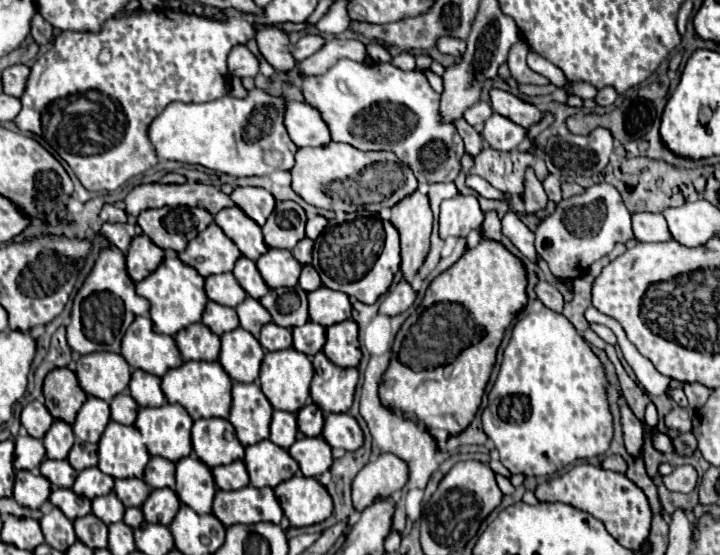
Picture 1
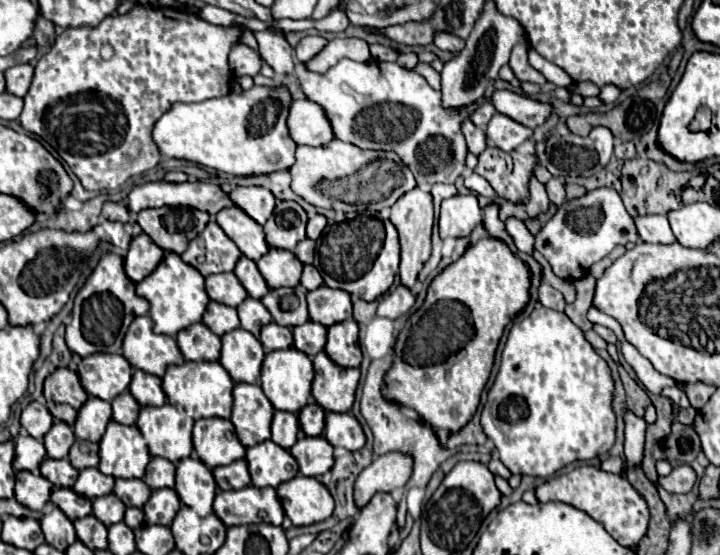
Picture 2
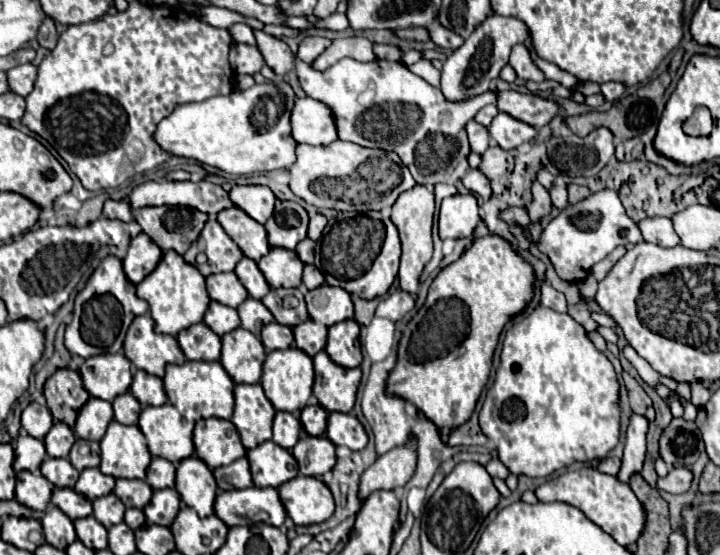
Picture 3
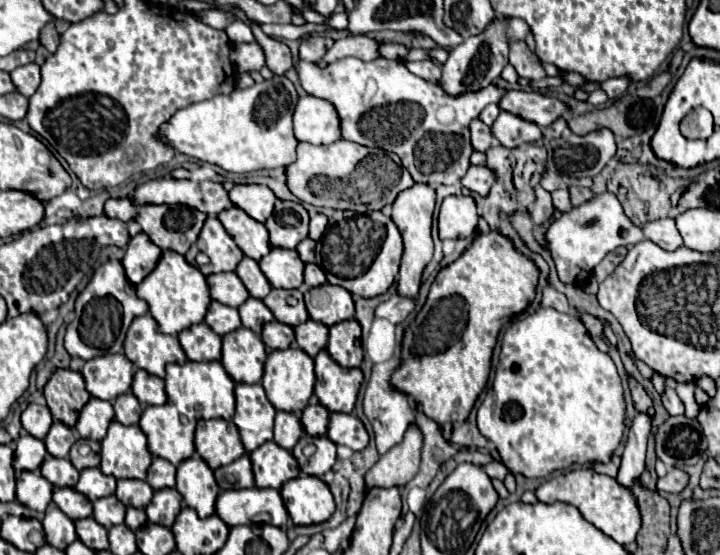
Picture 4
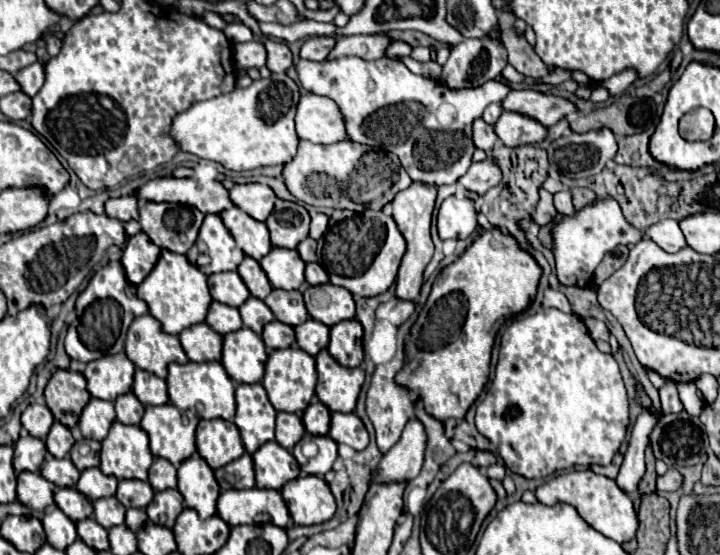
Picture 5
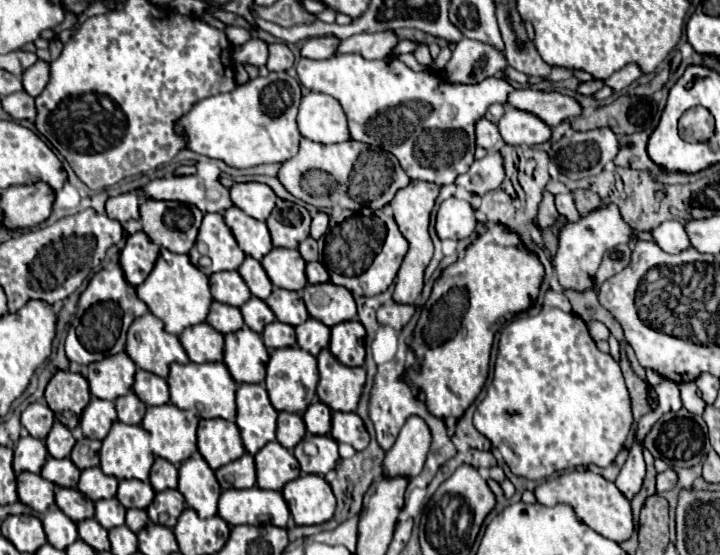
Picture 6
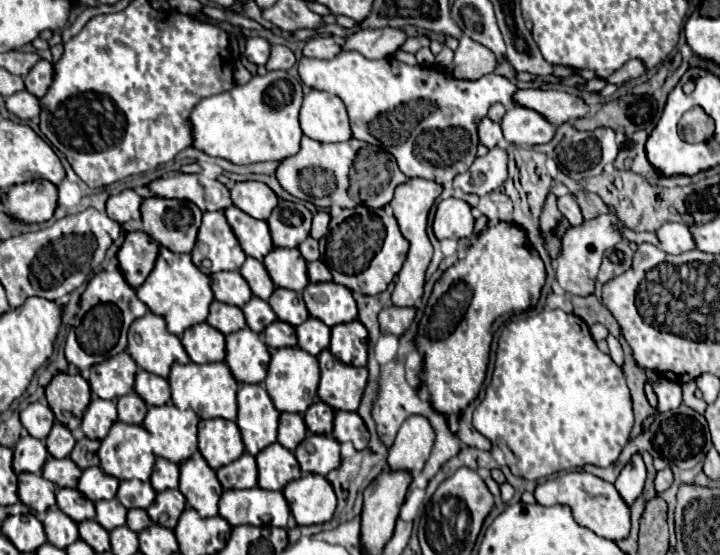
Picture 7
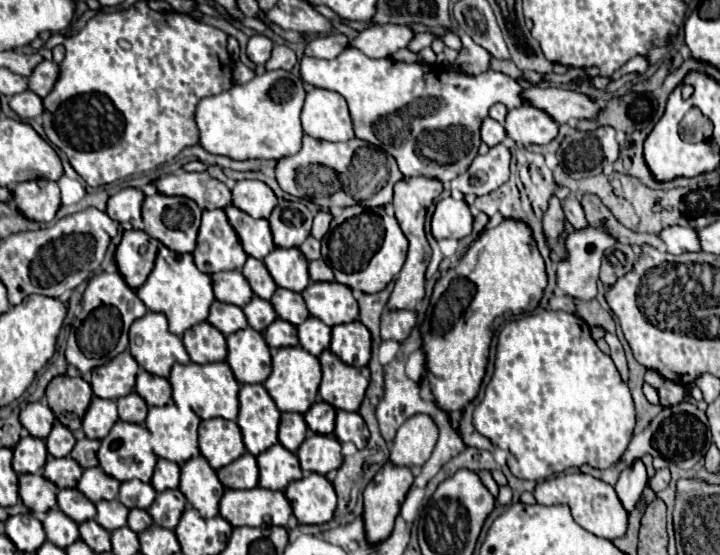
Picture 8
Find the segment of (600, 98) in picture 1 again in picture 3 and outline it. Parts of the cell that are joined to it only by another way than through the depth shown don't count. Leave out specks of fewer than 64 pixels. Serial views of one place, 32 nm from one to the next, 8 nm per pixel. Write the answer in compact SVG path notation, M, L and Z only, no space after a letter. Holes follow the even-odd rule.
M608 82L608 84L602 84L600 86L600 92L606 96L606 100L610 100L610 102L614 102L614 100L618 100L620 96L622 96L622 92L626 90L626 86L624 84L620 84L620 82Z

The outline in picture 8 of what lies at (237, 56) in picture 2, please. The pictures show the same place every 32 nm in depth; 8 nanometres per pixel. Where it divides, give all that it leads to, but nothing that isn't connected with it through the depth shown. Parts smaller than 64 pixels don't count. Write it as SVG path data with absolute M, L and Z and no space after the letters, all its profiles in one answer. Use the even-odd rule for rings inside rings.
M256 34L248 40L248 48L246 48L246 54L248 58L254 62L254 64L266 64L266 60L270 58L272 54L272 48L274 48L274 42L262 34Z

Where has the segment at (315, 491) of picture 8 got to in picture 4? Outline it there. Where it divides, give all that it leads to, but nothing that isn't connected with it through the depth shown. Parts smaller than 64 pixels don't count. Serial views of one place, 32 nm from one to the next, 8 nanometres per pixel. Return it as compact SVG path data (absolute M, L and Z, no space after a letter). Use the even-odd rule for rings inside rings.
M298 476L280 488L280 496L294 524L310 526L326 522L334 510L334 496L328 484L316 476Z

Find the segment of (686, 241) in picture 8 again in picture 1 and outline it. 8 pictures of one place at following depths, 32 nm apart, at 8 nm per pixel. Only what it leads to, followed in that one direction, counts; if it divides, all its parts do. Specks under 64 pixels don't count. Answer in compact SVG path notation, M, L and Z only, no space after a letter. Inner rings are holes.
M632 214L632 226L636 240L640 242L668 242L672 234L668 232L668 224L662 214Z

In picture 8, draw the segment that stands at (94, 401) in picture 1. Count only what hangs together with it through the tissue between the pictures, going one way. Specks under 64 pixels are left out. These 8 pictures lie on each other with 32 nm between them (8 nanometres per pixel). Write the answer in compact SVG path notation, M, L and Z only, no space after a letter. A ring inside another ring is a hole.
M94 396L90 402L90 408L86 410L86 416L82 420L82 430L86 432L88 438L102 440L110 432L114 422L118 422L116 402Z

